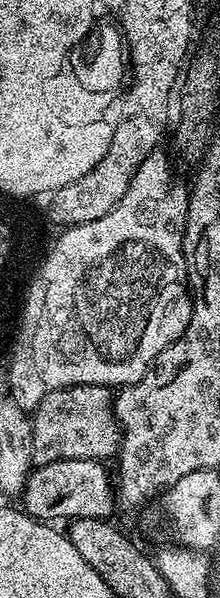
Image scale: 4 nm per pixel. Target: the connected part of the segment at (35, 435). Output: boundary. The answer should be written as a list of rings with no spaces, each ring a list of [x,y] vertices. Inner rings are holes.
[[[83,383],[77,387],[64,387],[61,391],[42,397],[40,404],[30,415],[32,423],[32,462],[36,467],[50,465],[63,459],[99,459],[108,461],[120,449],[120,425],[116,421],[114,395],[107,387],[99,387],[93,383]]]

